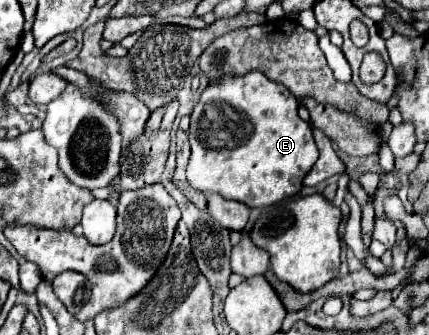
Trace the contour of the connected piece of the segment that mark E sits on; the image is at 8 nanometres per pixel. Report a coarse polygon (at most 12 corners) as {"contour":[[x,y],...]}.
{"contour":[[222,76],[190,116],[186,178],[250,208],[318,160],[296,96]]}

